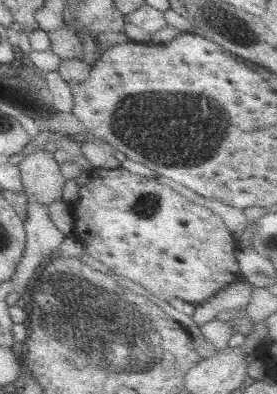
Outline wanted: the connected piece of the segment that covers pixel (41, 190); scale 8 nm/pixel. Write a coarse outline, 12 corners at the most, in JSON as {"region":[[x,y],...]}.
{"region":[[44,148],[17,166],[26,199],[60,200],[65,178]]}

